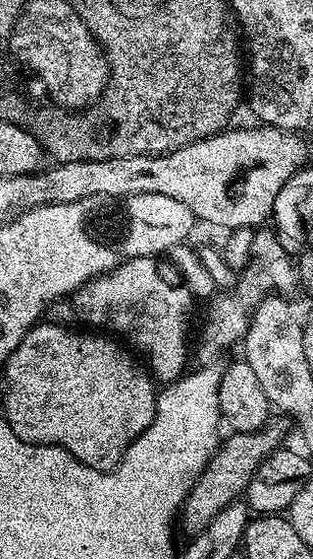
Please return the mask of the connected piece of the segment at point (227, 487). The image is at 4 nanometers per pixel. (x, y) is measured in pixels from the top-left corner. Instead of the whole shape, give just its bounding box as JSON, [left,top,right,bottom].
[181,420,288,538]

